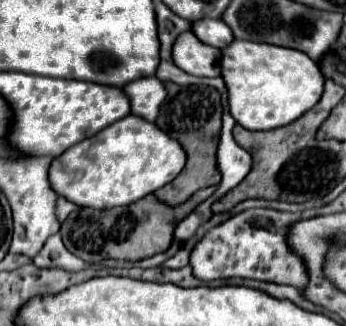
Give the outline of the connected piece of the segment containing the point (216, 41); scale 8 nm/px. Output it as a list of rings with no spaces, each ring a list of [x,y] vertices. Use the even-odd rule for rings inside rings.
[[[198,19],[192,21],[192,33],[206,45],[212,45],[216,49],[228,47],[228,43],[234,41],[234,35],[230,27],[222,19]]]

